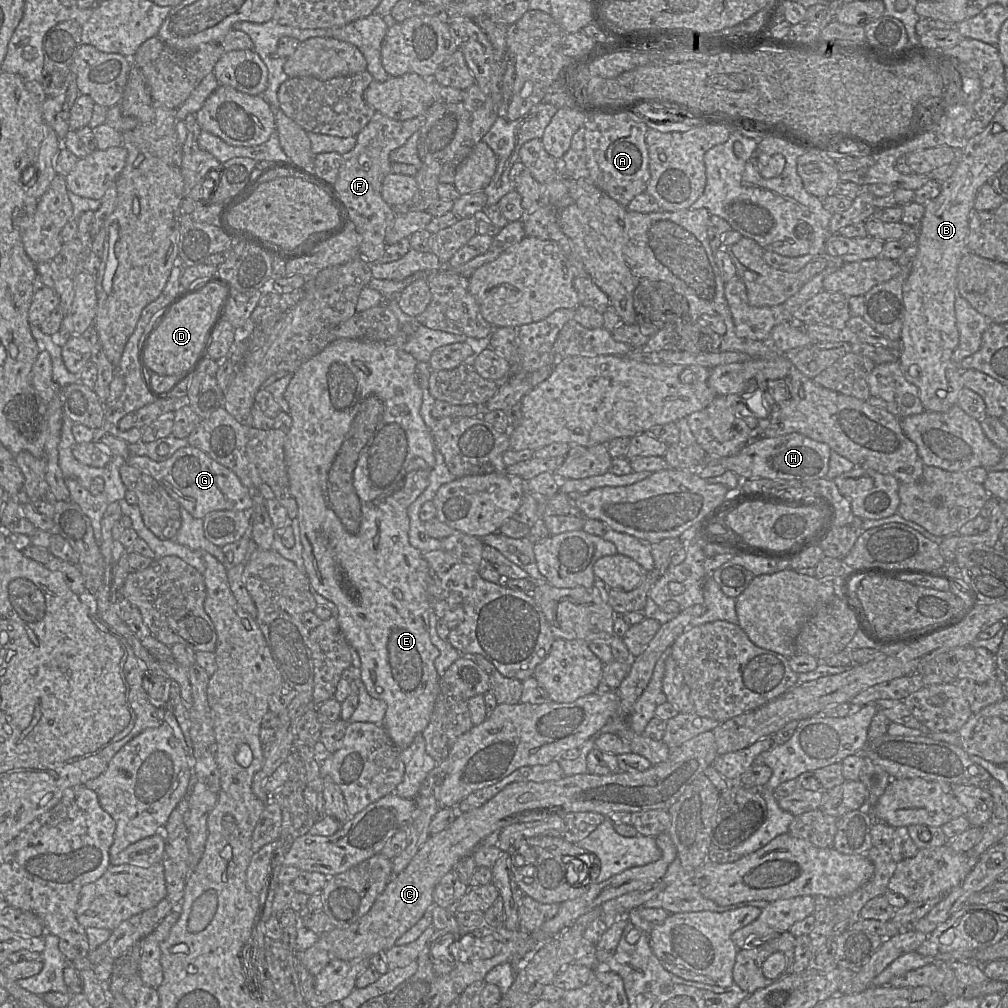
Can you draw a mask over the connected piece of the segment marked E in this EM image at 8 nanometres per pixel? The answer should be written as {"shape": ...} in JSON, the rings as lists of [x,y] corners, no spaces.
{"shape":[[[340,338],[331,342],[320,353],[318,353],[314,357],[310,358],[308,361],[303,363],[293,373],[293,377],[284,393],[284,398],[289,406],[289,415],[291,416],[291,419],[292,419],[291,428],[285,435],[284,458],[285,458],[285,464],[286,464],[286,469],[287,469],[287,476],[289,480],[289,491],[292,497],[295,499],[297,503],[297,507],[298,507],[297,520],[298,520],[298,524],[300,528],[300,537],[301,537],[301,542],[302,542],[302,547],[303,547],[302,556],[304,560],[306,574],[308,576],[308,579],[312,588],[318,594],[320,594],[321,596],[323,596],[324,598],[328,599],[329,601],[333,602],[336,605],[338,609],[338,614],[337,614],[336,619],[337,619],[339,628],[342,634],[344,635],[347,643],[350,645],[350,647],[354,648],[359,654],[360,661],[361,661],[360,670],[361,670],[362,682],[364,683],[366,690],[368,691],[370,696],[386,702],[387,710],[384,716],[382,726],[384,727],[384,729],[386,730],[386,732],[388,733],[388,735],[390,736],[394,744],[397,747],[399,747],[401,750],[409,747],[410,744],[414,741],[415,737],[418,734],[421,734],[423,730],[427,727],[430,721],[433,709],[434,709],[434,705],[435,705],[438,693],[439,693],[439,680],[440,680],[440,676],[438,675],[435,665],[434,665],[435,659],[439,656],[439,650],[431,642],[431,639],[430,639],[430,623],[429,623],[430,604],[429,604],[428,595],[427,595],[428,563],[424,559],[424,553],[414,548],[410,544],[409,538],[408,538],[410,521],[407,514],[407,509],[423,493],[423,491],[428,486],[429,475],[435,466],[434,441],[433,441],[432,433],[431,433],[431,430],[426,426],[420,414],[423,392],[417,382],[417,371],[416,371],[417,363],[418,363],[417,360],[412,355],[404,351],[401,347],[398,347],[394,344],[385,344],[384,342],[362,342],[359,340]]]}

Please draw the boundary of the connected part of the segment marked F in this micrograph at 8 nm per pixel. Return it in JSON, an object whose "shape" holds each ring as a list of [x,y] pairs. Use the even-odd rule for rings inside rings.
{"shape":[[[375,112],[369,123],[355,136],[356,145],[343,155],[338,178],[334,184],[336,192],[345,205],[350,221],[361,236],[360,255],[370,264],[379,262],[387,244],[385,235],[393,225],[396,214],[383,200],[381,189],[384,178],[392,173],[390,153],[403,146],[407,140],[421,129],[426,113],[400,121]]]}

